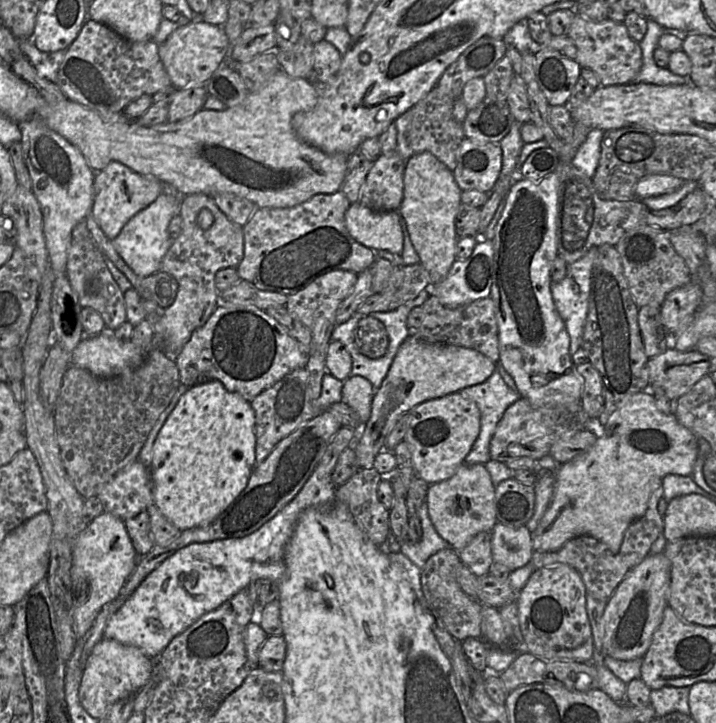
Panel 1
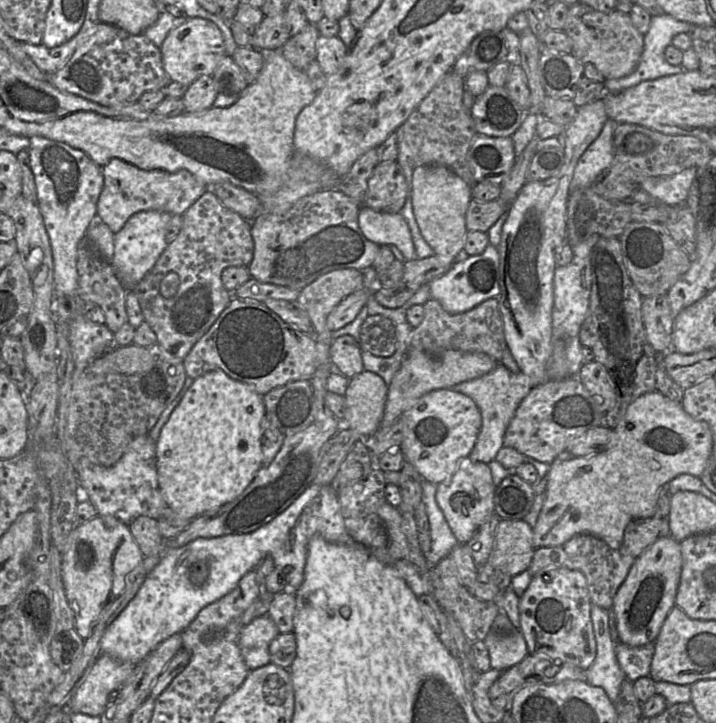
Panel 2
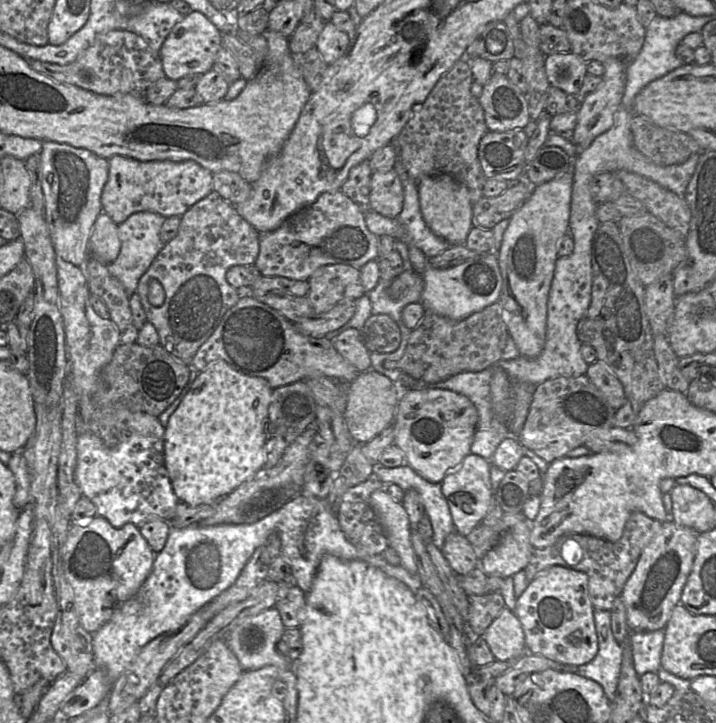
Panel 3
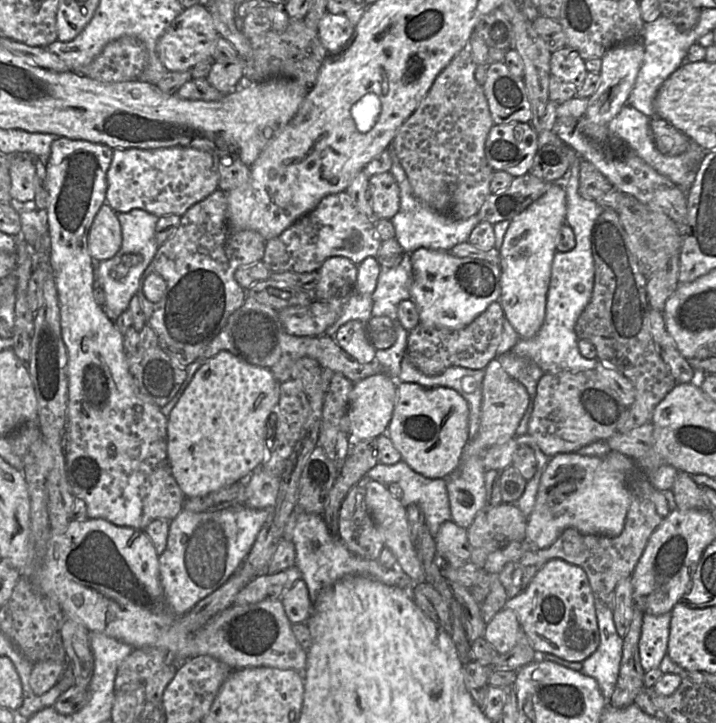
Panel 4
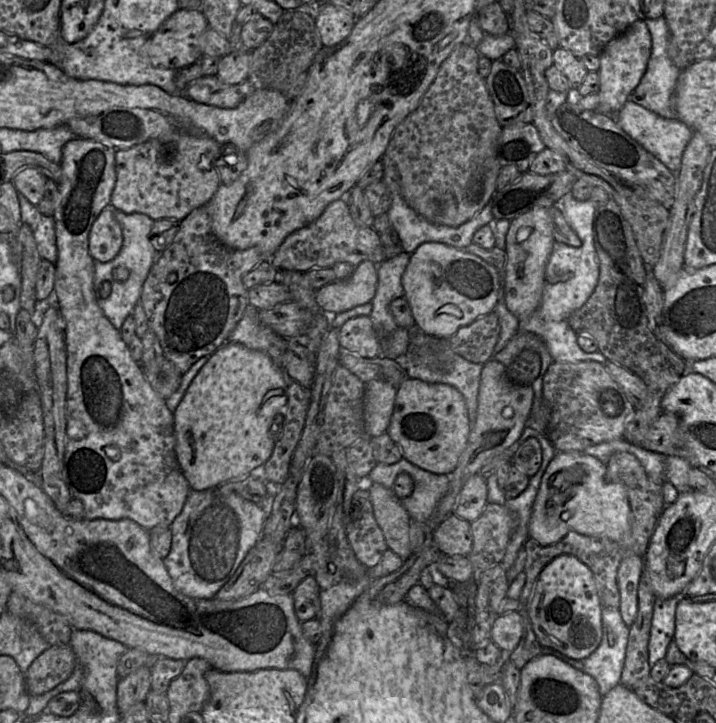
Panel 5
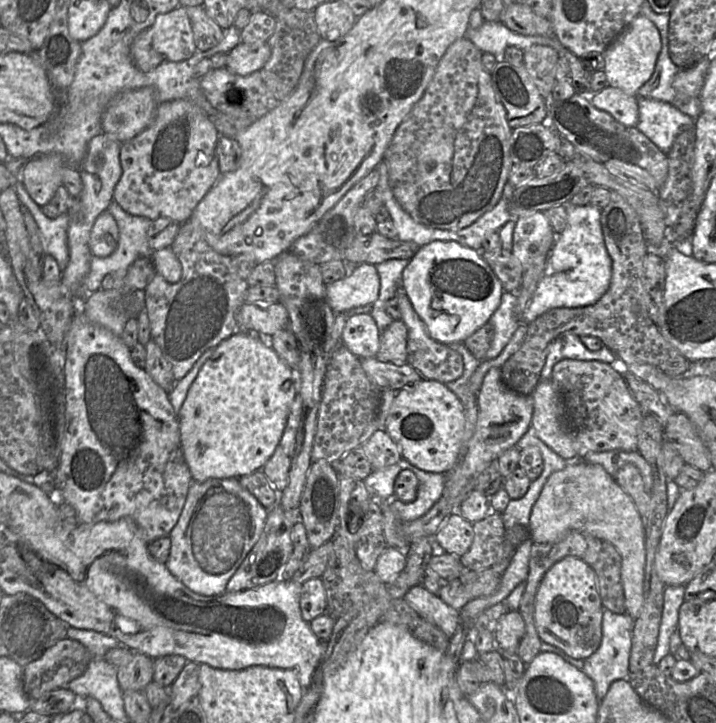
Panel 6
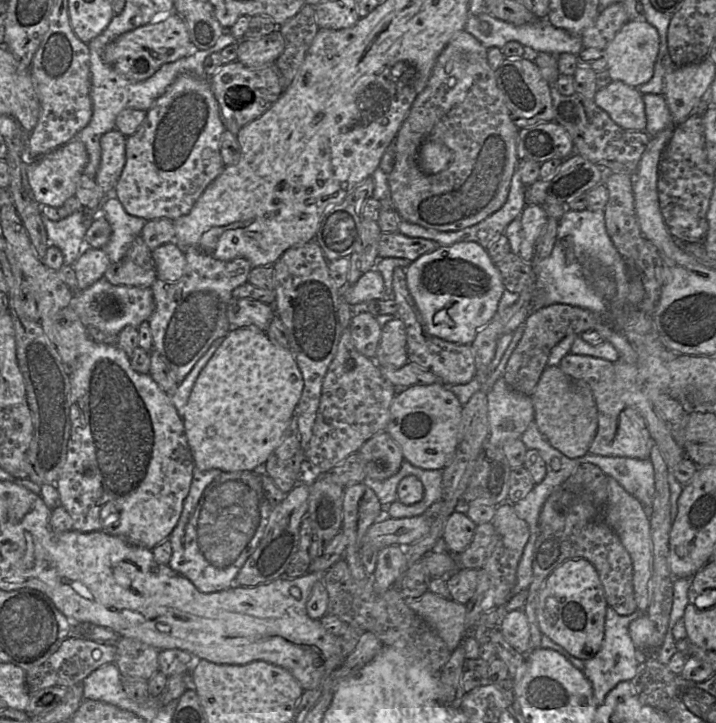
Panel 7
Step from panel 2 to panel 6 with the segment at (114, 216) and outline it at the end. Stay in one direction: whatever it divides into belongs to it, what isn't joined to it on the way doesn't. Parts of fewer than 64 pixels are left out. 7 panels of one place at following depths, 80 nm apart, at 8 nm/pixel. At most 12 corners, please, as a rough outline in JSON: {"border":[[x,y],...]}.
{"border":[[159,103],[120,147],[126,213],[188,221],[219,180],[212,120]]}

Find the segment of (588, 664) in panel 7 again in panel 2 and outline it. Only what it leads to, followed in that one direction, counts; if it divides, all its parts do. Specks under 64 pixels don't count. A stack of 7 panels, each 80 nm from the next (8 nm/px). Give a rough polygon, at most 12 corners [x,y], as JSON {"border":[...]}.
{"border":[[591,605],[597,652],[586,681],[615,704],[626,677],[610,611]]}

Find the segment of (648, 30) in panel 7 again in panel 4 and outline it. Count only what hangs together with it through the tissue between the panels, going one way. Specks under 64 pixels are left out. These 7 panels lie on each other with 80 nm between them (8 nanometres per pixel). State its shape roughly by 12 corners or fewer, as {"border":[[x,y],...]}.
{"border":[[642,37],[602,56],[584,116],[607,126],[627,103],[643,64]]}

